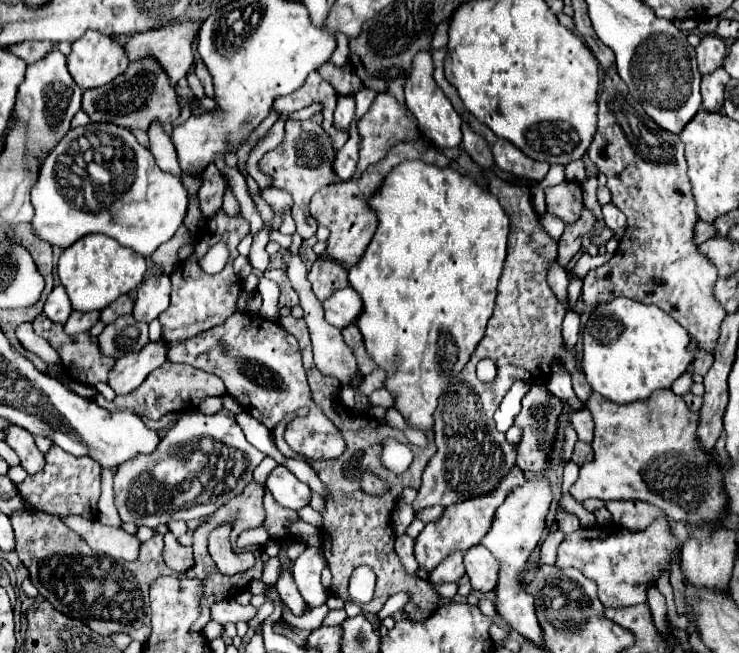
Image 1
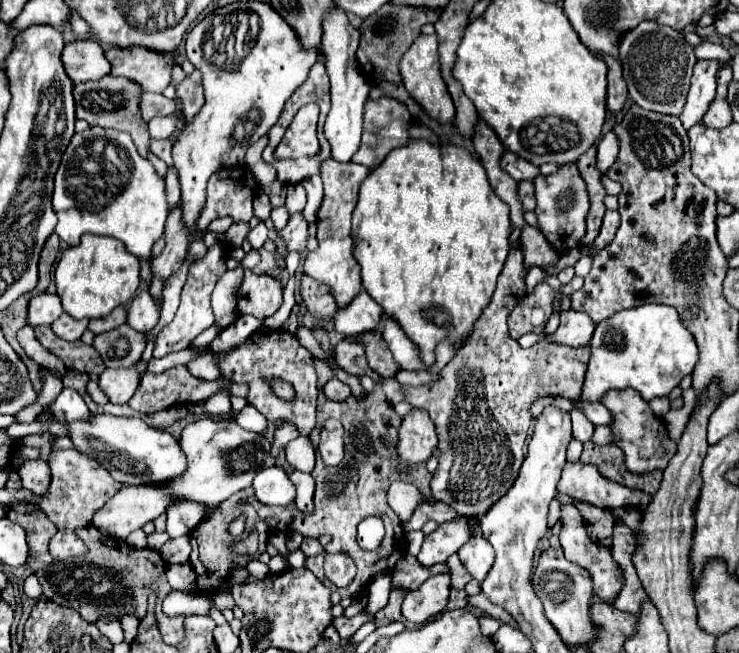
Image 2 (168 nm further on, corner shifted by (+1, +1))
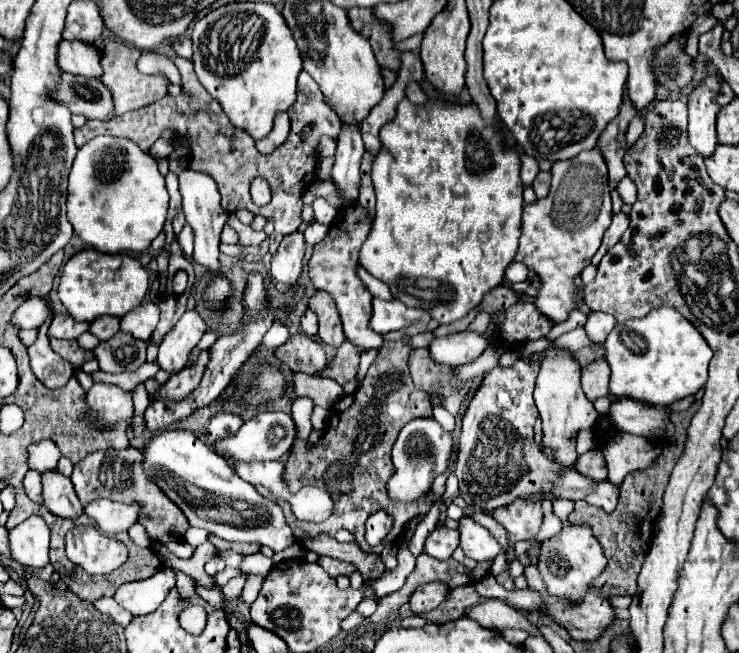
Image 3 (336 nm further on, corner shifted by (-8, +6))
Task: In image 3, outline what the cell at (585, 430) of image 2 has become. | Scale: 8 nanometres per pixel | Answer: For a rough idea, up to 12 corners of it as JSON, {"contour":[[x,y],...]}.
{"contour":[[672,307],[608,335],[610,393],[670,405],[712,349]]}

